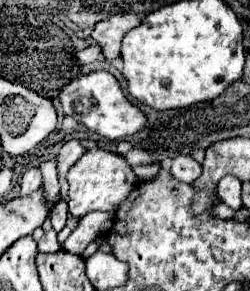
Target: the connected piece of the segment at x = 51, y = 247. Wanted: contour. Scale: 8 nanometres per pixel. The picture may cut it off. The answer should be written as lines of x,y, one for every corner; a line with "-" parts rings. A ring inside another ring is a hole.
52,228
48,230
42,240
38,242
38,252
58,252
60,250
60,242
58,242
58,232

